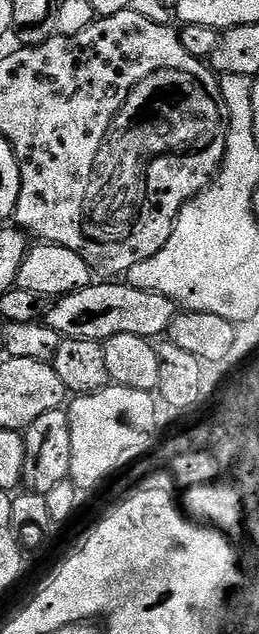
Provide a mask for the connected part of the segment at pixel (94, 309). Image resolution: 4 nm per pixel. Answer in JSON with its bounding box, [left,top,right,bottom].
[45,283,177,341]

